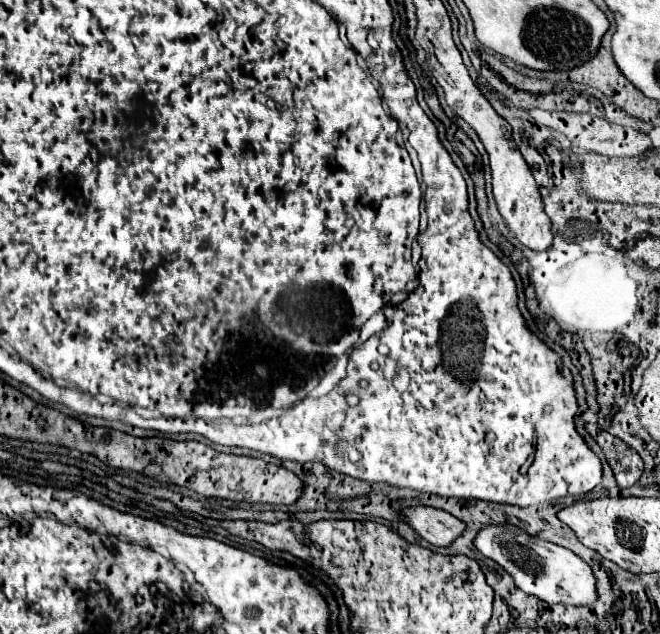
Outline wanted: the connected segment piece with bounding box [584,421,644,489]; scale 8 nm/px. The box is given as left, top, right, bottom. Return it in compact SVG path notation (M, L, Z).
M594 421L584 425L588 435L592 435L592 439L600 445L600 449L606 455L606 461L610 463L614 475L616 475L616 483L620 489L628 489L632 487L644 473L644 463L640 459L640 455L630 449L628 445L624 445L624 441L612 437L610 433L602 431Z

